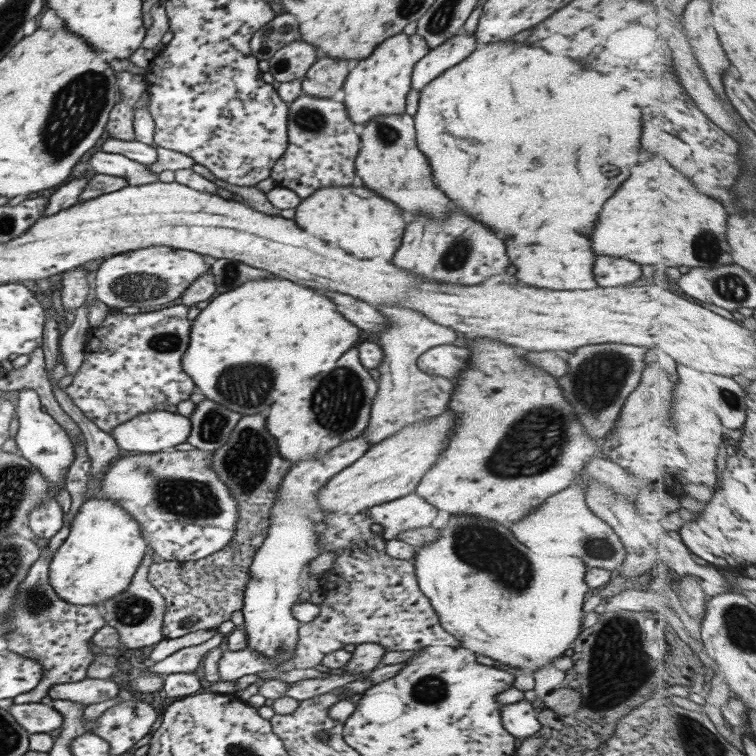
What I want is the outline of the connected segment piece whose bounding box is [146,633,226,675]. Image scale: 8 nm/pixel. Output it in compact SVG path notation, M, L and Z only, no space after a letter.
M217 633L210 640L202 642L196 646L189 646L188 648L181 648L160 662L153 663L148 666L146 671L154 674L176 674L176 673L194 673L196 668L200 666L204 654L208 654L212 648L221 646L226 641L226 636Z

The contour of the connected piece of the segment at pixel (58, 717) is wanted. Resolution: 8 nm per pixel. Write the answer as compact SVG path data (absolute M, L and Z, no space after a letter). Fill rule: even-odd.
M14 703L8 708L9 713L28 733L51 733L63 724L63 714L47 704Z

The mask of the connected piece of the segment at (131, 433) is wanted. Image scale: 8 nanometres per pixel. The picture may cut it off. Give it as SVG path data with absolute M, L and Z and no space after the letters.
M164 409L139 414L115 426L109 435L124 450L158 453L187 442L190 433L189 418Z

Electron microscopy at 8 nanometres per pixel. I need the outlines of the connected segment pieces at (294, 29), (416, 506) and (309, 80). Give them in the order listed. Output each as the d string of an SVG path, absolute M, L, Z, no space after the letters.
M285 13L255 32L250 49L259 61L268 60L273 53L296 40L300 40L299 23L294 15Z
M415 493L370 509L370 519L384 528L382 537L386 541L396 539L406 530L430 527L436 517L437 508Z
M328 55L318 57L317 61L302 77L305 95L330 98L343 88L347 74L356 66L354 60L333 59Z

